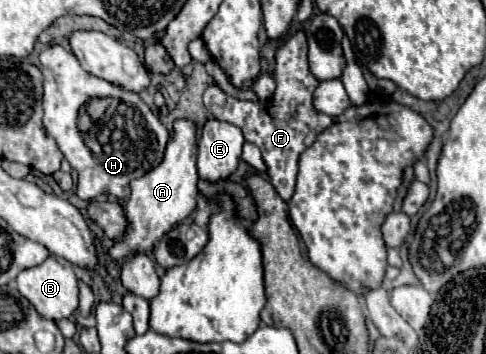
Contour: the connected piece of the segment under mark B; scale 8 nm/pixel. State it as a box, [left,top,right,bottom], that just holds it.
[16,256,78,320]

